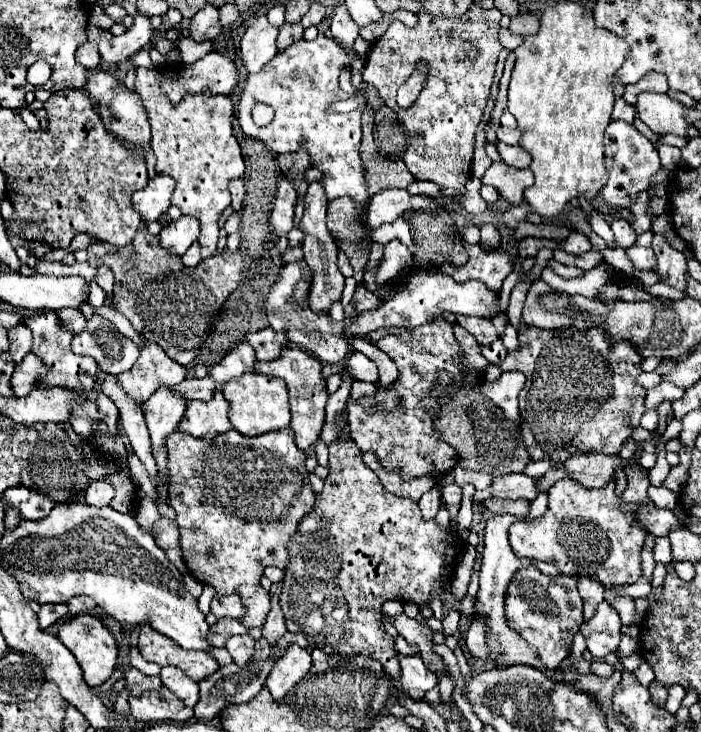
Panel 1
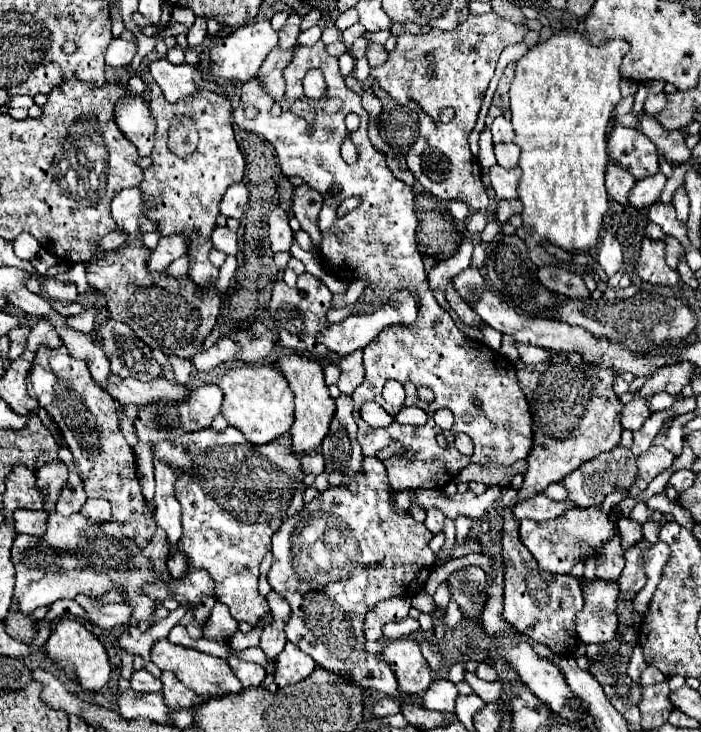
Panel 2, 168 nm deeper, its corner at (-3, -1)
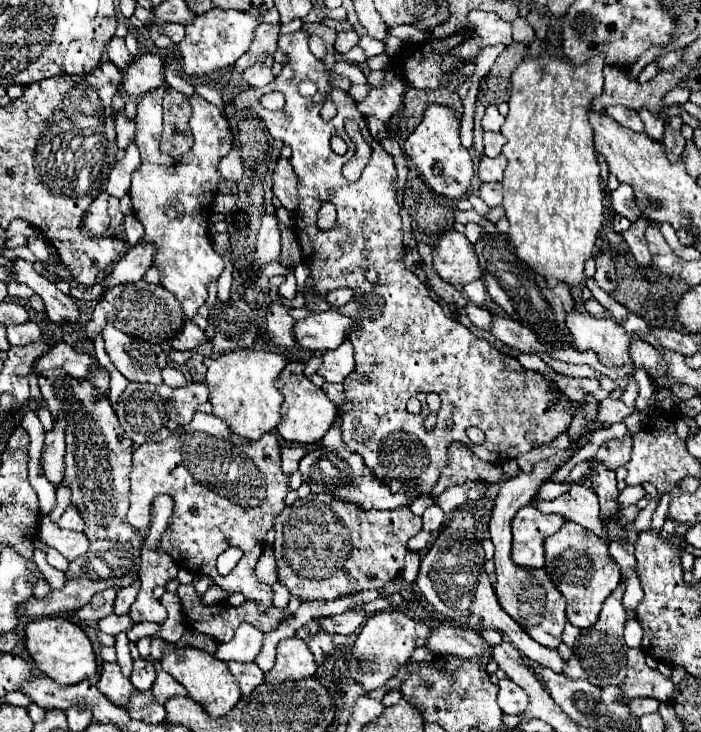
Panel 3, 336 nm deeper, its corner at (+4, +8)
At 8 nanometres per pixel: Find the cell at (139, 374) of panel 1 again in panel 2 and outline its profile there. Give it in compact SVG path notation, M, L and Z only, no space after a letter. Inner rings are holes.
M171 356L169 362L171 362L171 368L173 368L175 380L179 384L187 384L189 382L189 374L191 374L191 360L179 358L179 356Z

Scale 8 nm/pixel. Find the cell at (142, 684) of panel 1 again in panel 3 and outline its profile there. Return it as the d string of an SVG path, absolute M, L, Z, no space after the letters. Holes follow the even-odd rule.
M134 659L134 669L132 669L132 675L130 675L130 683L138 691L148 691L154 685L154 679L156 679L154 665L146 659Z

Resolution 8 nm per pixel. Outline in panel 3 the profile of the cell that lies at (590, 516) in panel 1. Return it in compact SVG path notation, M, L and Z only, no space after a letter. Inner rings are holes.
M522 507L512 519L512 559L522 567L544 567L544 539L558 533L566 523L562 515L546 515L534 507Z

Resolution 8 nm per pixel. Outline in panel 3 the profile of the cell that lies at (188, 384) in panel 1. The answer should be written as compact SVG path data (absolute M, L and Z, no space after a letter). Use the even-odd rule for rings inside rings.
M66 343L54 345L52 351L48 351L46 355L42 355L36 361L36 369L38 371L46 371L46 369L54 369L54 367L64 369L68 375L72 375L76 379L84 379L90 371L102 369L92 355L88 355L88 353L76 353Z

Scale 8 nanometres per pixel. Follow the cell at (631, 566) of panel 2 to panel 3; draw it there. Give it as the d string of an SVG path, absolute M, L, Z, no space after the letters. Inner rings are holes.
M622 579L620 585L614 589L614 593L606 599L598 621L594 627L582 629L580 635L574 641L572 647L572 657L564 669L564 675L570 679L586 679L594 683L596 687L606 687L606 685L620 685L622 679L626 677L626 643L624 643L624 625L626 625L626 611L622 607L622 595L626 589L626 581Z

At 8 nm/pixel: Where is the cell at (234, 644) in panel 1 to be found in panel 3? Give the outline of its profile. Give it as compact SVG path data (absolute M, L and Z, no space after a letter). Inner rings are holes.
M228 661L228 669L236 677L236 681L240 683L242 695L250 695L252 689L258 687L264 681L264 673L256 667L256 663L236 663L236 661Z

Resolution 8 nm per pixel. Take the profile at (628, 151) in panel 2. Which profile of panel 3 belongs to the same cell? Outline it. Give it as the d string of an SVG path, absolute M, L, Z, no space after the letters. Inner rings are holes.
M622 105L608 107L608 109L606 109L606 115L610 115L610 117L612 117L614 121L618 121L622 127L628 127L628 129L632 129L632 131L636 131L636 133L642 133L642 131L644 131L644 123L642 123L642 119L638 117L638 113L636 113L636 111L630 111L630 109L622 107Z

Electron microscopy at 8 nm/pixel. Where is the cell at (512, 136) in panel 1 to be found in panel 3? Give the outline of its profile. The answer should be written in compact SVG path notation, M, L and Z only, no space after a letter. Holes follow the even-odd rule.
M488 107L484 113L484 119L482 119L482 127L486 131L500 131L502 123L504 123L504 117L500 115L500 111L496 107Z

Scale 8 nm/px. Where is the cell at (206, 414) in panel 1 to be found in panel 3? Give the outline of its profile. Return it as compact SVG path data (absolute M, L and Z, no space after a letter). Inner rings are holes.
M128 383L124 393L114 407L120 425L128 433L128 437L140 445L144 441L164 441L170 437L170 431L182 427L192 421L198 405L208 401L208 387L206 383L186 383L184 387L170 389L166 383L152 385L152 383Z

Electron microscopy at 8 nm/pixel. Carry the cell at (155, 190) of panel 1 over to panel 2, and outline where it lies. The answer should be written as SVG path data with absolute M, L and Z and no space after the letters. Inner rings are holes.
M125 188L117 192L117 196L111 202L111 218L117 222L117 226L127 232L131 238L139 236L139 216L141 212L141 190L139 188Z

